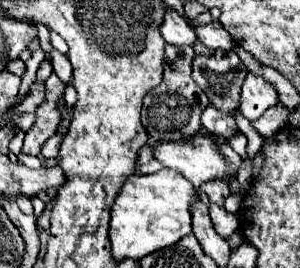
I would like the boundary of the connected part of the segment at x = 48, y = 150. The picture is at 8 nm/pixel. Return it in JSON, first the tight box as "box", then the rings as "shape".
{"box":[41,132,63,158],"shape":[[[59,132],[59,134],[55,134],[53,138],[49,138],[49,142],[45,142],[45,146],[43,146],[41,154],[43,154],[45,158],[55,158],[55,156],[57,156],[57,150],[59,150],[59,144],[61,144],[61,140],[63,140],[63,134],[61,134],[61,132]]]}

